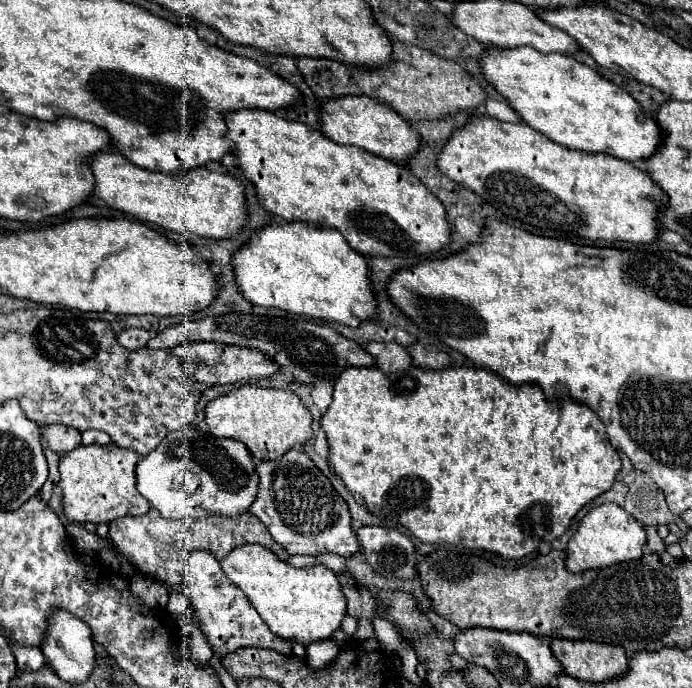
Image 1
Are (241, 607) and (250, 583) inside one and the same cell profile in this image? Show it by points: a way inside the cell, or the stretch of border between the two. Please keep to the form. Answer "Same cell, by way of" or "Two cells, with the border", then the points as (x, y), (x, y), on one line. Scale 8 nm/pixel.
Two cells, with the border (220, 561), (225, 576), (245, 593), (253, 608), (257, 610), (264, 623), (267, 623), (271, 632), (290, 640), (292, 643)

